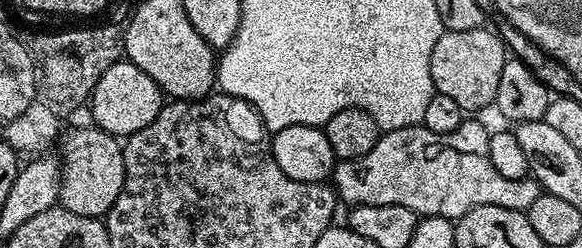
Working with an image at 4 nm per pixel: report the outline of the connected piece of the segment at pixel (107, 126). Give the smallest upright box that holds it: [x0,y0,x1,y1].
[91,59,163,139]

